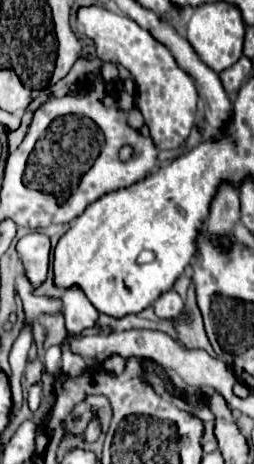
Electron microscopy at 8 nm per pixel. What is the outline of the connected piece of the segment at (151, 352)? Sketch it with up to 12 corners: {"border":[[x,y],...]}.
{"border":[[124,330],[70,342],[84,360],[116,354],[154,360],[179,393],[220,392],[236,376],[224,360],[188,350],[164,332]]}

